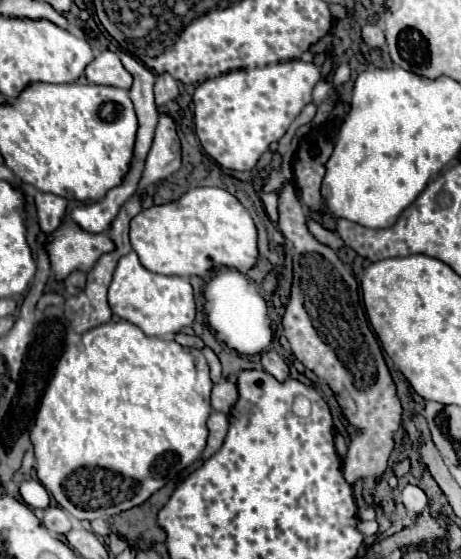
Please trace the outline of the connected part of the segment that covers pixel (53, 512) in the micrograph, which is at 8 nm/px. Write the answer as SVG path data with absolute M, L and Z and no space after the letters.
M49 506L45 508L45 516L43 516L43 524L53 532L53 534L67 534L71 530L71 518L69 514L59 508L59 506Z

